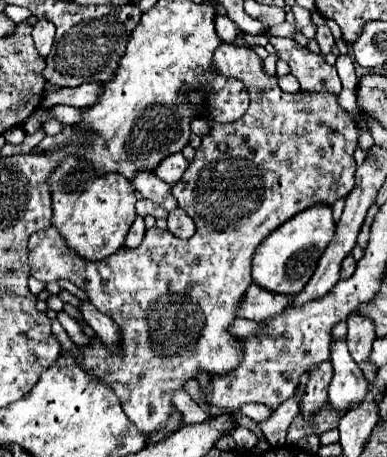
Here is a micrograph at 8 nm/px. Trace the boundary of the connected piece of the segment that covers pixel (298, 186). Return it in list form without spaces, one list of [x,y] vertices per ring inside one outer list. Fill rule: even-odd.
[[[220,44],[214,52],[214,68],[216,72],[224,74],[224,76],[232,76],[234,78],[234,72],[236,76],[246,84],[248,88],[248,94],[250,94],[250,108],[246,112],[246,116],[242,116],[240,120],[236,120],[234,124],[218,124],[218,122],[212,122],[212,134],[202,138],[202,146],[196,150],[196,158],[194,162],[188,166],[186,174],[182,176],[182,180],[178,184],[172,186],[172,194],[174,198],[178,200],[180,208],[190,216],[194,218],[194,224],[196,224],[196,234],[190,238],[190,240],[179,240],[179,238],[173,236],[168,230],[161,230],[156,226],[146,230],[140,248],[120,248],[116,254],[100,260],[100,262],[88,262],[84,258],[80,258],[78,254],[74,254],[62,240],[62,236],[58,234],[58,230],[54,226],[42,230],[42,232],[36,232],[30,236],[30,242],[28,242],[28,248],[30,248],[30,274],[36,278],[36,280],[44,280],[44,282],[54,282],[54,280],[70,280],[74,282],[78,288],[82,288],[88,296],[90,296],[90,302],[102,312],[102,314],[108,314],[122,330],[122,356],[114,356],[110,354],[104,344],[100,342],[98,336],[92,338],[92,346],[90,348],[82,348],[84,350],[84,356],[74,356],[76,362],[90,374],[94,374],[96,378],[100,378],[104,384],[112,386],[112,390],[116,392],[116,396],[120,398],[120,404],[126,412],[126,416],[146,434],[150,436],[152,430],[156,428],[162,428],[168,420],[168,412],[170,412],[170,398],[174,394],[176,388],[182,388],[186,380],[190,378],[196,378],[196,372],[198,370],[206,370],[206,372],[214,372],[214,374],[226,374],[230,372],[232,368],[236,368],[242,360],[242,344],[238,338],[230,336],[228,334],[228,326],[234,322],[236,318],[236,310],[238,310],[238,304],[244,296],[244,292],[248,290],[248,286],[252,284],[252,276],[250,276],[250,266],[252,266],[252,254],[254,250],[260,246],[260,242],[270,234],[274,232],[280,224],[284,224],[286,220],[290,220],[292,216],[296,216],[298,212],[306,210],[306,208],[312,208],[316,204],[324,204],[324,206],[332,206],[336,200],[340,198],[346,198],[346,194],[352,190],[354,186],[354,174],[357,169],[357,164],[354,160],[354,148],[358,146],[358,128],[354,124],[354,120],[338,106],[338,96],[336,94],[306,94],[306,92],[298,92],[298,94],[286,94],[278,88],[276,84],[276,78],[268,76],[262,68],[262,60],[248,48],[238,48],[238,46],[232,46],[232,44]],[[220,142],[226,142],[226,152],[220,152],[216,146]]]

